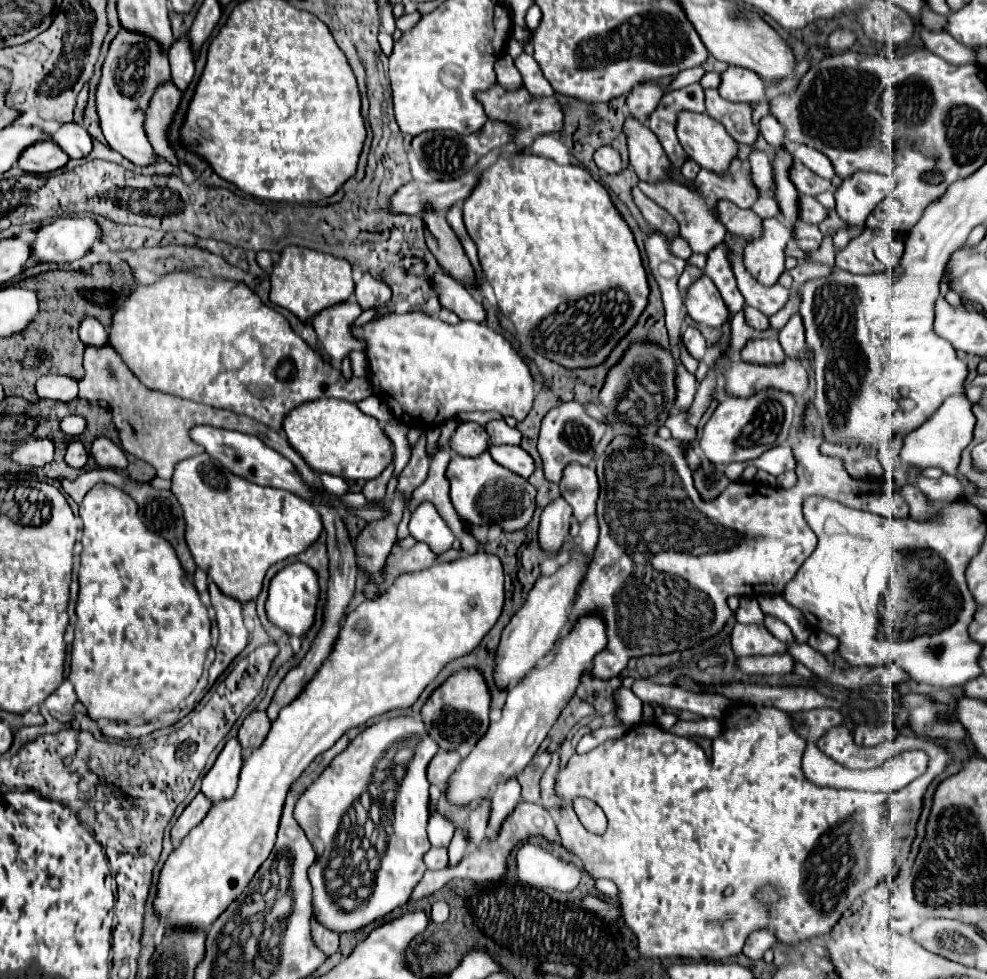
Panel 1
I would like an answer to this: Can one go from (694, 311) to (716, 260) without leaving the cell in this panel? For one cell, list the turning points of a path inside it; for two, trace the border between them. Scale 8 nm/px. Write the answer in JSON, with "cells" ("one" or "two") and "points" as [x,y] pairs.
{"cells":"two","points":[[704,271],[711,278],[711,281],[715,283],[715,287],[719,290],[731,318]]}

